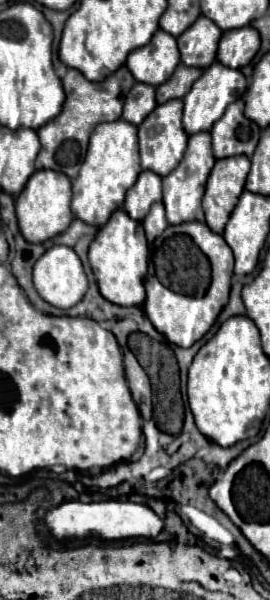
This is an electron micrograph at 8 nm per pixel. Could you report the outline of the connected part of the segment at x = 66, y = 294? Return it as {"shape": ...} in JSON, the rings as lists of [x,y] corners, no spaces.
{"shape":[[[68,245],[50,247],[34,265],[34,287],[58,309],[74,307],[88,289],[80,257]]]}

